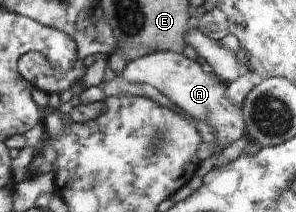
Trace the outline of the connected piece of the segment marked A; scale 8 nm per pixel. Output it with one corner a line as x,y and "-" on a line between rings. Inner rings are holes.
172,51
153,52
129,61
124,71
118,75
134,84
150,84
186,114
200,122
206,122
216,134
221,149
245,136
246,126
241,108
226,98
227,85
213,73
205,73
202,65
183,54

